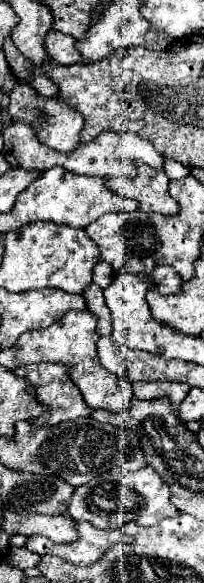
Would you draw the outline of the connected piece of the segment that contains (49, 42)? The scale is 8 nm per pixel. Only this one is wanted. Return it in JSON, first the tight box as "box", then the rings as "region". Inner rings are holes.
{"box":[45,32,85,64],"region":[[[49,32],[45,38],[45,46],[49,48],[49,54],[55,64],[79,64],[85,58],[75,48],[77,40],[73,36],[67,36],[63,32]]]}

